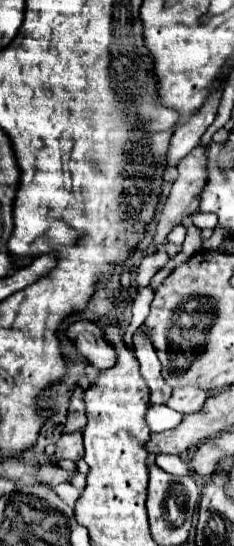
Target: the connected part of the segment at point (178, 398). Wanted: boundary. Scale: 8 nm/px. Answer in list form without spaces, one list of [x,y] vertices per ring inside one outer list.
[[[182,386],[182,388],[174,388],[172,398],[168,400],[168,406],[180,414],[188,414],[188,412],[196,412],[202,408],[202,404],[206,402],[210,390],[202,388],[202,386]]]

